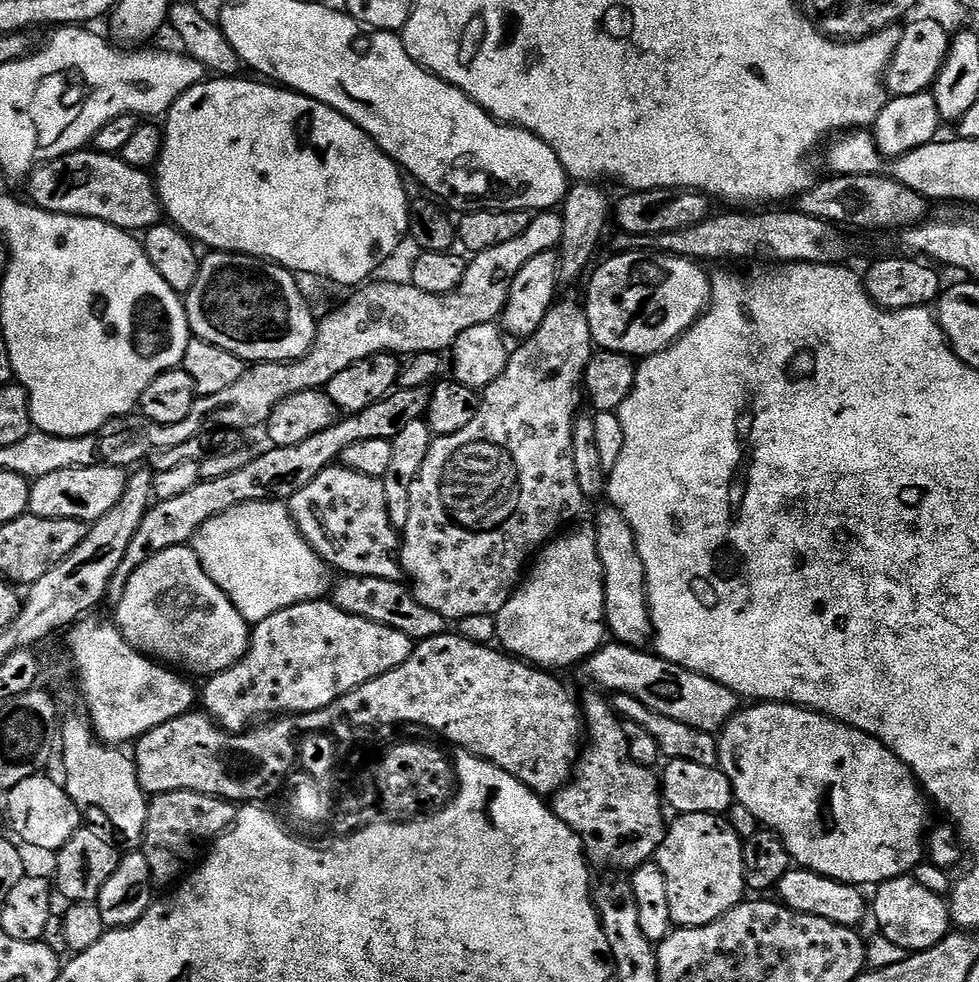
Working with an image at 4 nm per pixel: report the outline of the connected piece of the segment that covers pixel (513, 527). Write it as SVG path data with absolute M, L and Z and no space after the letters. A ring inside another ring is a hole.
M557 299L546 318L542 318L542 326L538 326L536 333L527 337L521 344L524 345L517 352L515 349L509 355L504 373L490 387L483 389L480 409L478 414L474 414L474 422L458 430L458 434L436 436L430 446L430 454L426 454L426 462L422 462L422 470L418 470L418 478L414 478L414 486L410 486L410 518L406 518L406 526L402 530L402 543L398 549L400 567L403 575L412 579L410 591L416 600L422 602L422 606L428 607L429 610L434 610L434 614L442 614L448 622L468 620L471 616L495 617L496 613L502 610L502 606L506 606L506 602L521 583L526 565L533 559L534 553L549 543L563 529L560 527L570 523L583 510L584 504L586 505L582 490L578 490L578 474L574 474L572 457L572 421L578 415L576 407L579 406L580 400L582 404L584 371L594 355L585 305L581 301L579 304L576 300Z

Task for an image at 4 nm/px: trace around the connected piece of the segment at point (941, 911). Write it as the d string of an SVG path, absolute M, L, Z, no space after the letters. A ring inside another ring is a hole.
M911 875L899 876L893 880L887 880L885 884L875 889L876 897L870 900L870 916L876 919L879 935L889 939L896 946L905 949L909 954L913 952L925 952L938 942L942 942L950 931L950 904L943 895L931 893L925 886L920 885Z

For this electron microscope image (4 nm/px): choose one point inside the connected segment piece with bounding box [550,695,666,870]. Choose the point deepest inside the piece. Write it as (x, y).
(616, 806)

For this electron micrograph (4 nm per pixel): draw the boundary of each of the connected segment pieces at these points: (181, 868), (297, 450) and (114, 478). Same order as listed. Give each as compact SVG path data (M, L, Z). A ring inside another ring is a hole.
M161 792L153 795L148 805L148 821L142 845L146 862L150 862L153 885L157 889L167 889L187 877L217 838L235 824L237 811L237 805L231 800L219 800L217 796L197 792Z
M397 387L386 398L374 402L374 406L366 406L366 410L337 419L334 426L322 430L322 434L314 434L314 438L306 438L306 442L298 442L298 446L269 447L269 452L261 456L260 453L253 455L250 466L242 466L242 470L234 470L234 474L213 480L200 479L192 489L186 490L186 494L178 494L178 498L156 500L142 518L138 530L134 530L134 538L130 538L130 546L126 546L122 563L118 565L118 570L114 570L107 603L112 606L119 604L134 570L138 570L142 562L150 562L150 558L162 550L185 547L196 537L201 526L210 522L210 518L250 502L287 502L291 496L298 494L298 490L314 482L322 470L333 467L346 446L354 446L354 442L367 442L370 438L392 441L409 422L421 419L427 413L429 395L428 388Z
M114 464L82 466L70 470L54 470L42 478L31 481L28 489L28 512L38 518L51 520L80 520L91 525L100 520L114 506L126 490L129 473L123 467Z

